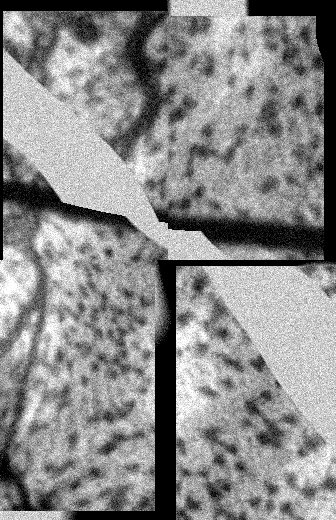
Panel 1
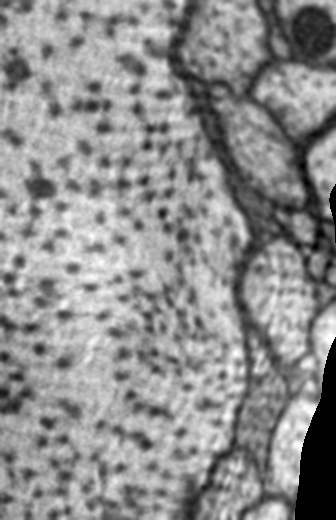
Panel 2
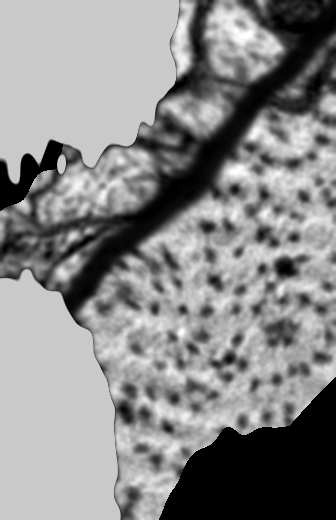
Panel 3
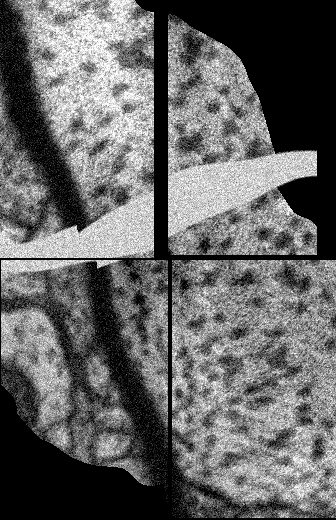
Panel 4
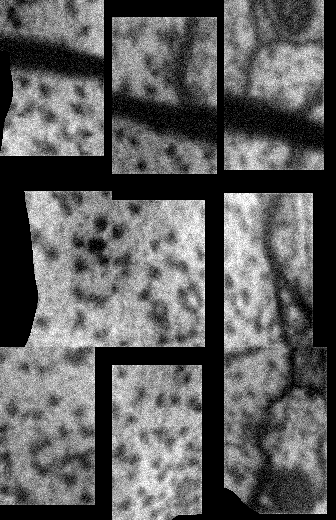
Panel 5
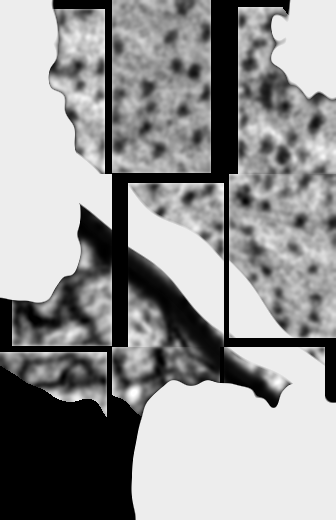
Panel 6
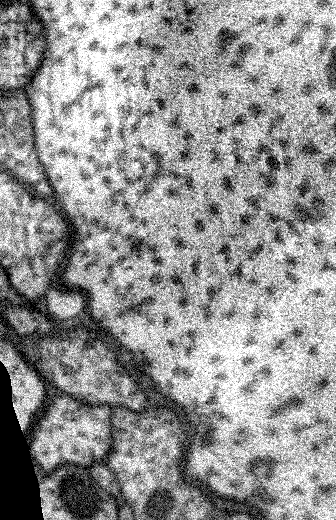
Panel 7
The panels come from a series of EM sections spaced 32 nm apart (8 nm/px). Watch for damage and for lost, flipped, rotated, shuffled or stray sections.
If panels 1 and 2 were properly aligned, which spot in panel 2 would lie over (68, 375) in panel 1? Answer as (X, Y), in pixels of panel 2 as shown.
(207, 388)

